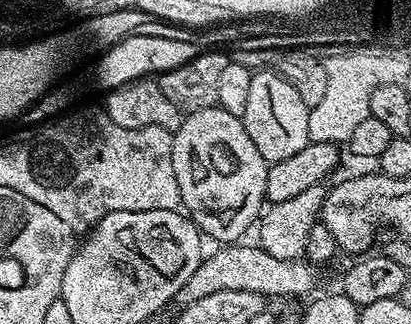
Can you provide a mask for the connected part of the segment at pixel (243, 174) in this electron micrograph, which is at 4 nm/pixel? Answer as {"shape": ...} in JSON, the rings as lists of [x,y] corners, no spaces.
{"shape":[[[220,106],[186,115],[181,128],[173,131],[173,172],[177,175],[177,188],[181,188],[182,209],[208,239],[216,238],[219,244],[238,243],[244,237],[242,234],[256,225],[265,206],[268,165],[261,152],[257,152],[257,144],[249,140],[242,118],[225,112]]]}

